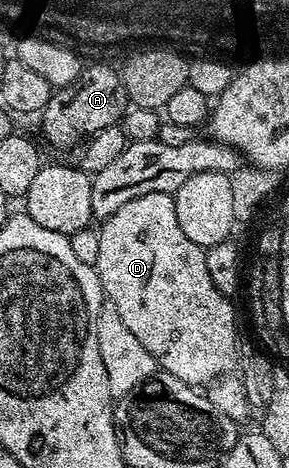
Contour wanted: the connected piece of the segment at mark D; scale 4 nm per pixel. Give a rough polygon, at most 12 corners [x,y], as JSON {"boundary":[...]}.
{"boundary":[[149,192],[102,219],[106,301],[170,377],[230,375],[235,306]]}

